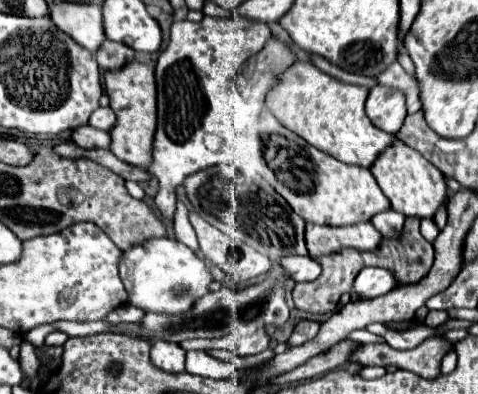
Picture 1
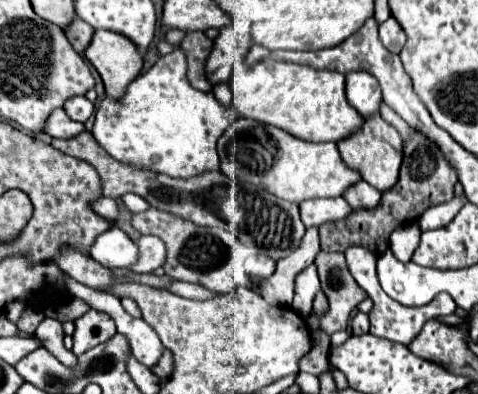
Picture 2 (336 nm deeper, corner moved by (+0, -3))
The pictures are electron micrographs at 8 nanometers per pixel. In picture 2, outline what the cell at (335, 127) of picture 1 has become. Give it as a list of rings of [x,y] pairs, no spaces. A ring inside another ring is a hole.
[[[264,58],[246,72],[232,74],[229,80],[234,92],[232,106],[242,118],[272,124],[288,134],[308,142],[340,142],[362,128],[362,116],[348,104],[344,74],[330,70],[314,70],[302,64],[276,62]]]

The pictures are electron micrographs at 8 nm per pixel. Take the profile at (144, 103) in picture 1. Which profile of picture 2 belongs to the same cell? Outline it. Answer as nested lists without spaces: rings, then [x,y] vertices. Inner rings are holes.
[[[96,30],[84,56],[102,76],[106,96],[112,100],[122,98],[126,88],[142,72],[142,56],[138,48],[130,44],[126,36],[118,36],[116,32]]]

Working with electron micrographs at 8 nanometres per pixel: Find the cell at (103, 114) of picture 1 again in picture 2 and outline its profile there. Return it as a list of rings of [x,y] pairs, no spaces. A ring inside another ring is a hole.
[[[76,96],[76,98],[66,100],[64,110],[76,122],[86,122],[94,114],[94,106],[92,106],[92,102],[86,96]]]

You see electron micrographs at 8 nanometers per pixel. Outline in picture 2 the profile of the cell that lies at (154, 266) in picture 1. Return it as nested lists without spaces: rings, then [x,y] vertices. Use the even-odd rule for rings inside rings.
[[[110,228],[102,236],[98,236],[98,240],[94,240],[90,248],[90,254],[110,270],[130,268],[140,258],[138,244],[120,228]]]

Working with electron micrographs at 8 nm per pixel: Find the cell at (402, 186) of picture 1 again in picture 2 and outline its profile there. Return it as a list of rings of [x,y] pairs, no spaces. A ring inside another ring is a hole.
[[[374,116],[374,118],[366,120],[360,132],[356,132],[356,134],[348,136],[346,140],[338,142],[338,150],[340,150],[342,160],[352,170],[360,172],[362,180],[372,184],[380,192],[388,192],[390,188],[394,188],[398,178],[400,178],[400,166],[402,166],[402,158],[404,158],[404,148],[402,146],[404,146],[404,142],[402,142],[400,134],[396,132],[396,128],[386,124],[380,116]]]

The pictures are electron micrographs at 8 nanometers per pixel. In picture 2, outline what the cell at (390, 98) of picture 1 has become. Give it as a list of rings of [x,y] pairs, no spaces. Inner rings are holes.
[[[350,72],[346,74],[346,96],[348,102],[364,116],[372,118],[380,114],[382,104],[382,92],[378,80],[370,76],[368,72]]]

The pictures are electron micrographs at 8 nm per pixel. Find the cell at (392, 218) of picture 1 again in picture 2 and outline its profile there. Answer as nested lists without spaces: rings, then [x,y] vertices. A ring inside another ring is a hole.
[[[358,182],[344,192],[344,198],[352,210],[374,210],[380,204],[380,196],[382,194],[368,182]]]

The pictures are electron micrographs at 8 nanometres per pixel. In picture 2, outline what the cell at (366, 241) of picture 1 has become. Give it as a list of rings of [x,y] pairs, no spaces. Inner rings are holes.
[[[344,198],[338,200],[306,200],[300,204],[300,216],[306,228],[322,226],[324,222],[346,220],[352,214],[352,208]]]

